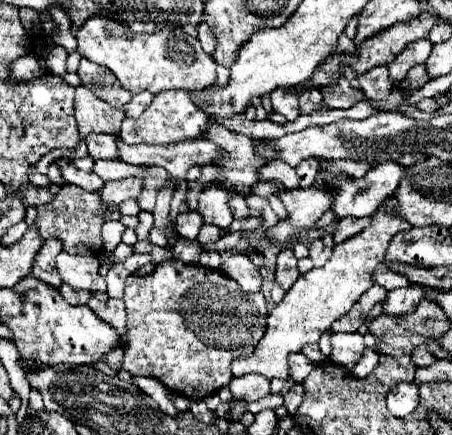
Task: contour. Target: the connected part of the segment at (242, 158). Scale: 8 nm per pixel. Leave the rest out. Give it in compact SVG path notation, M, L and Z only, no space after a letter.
M218 123L210 125L210 129L206 131L204 137L206 137L208 141L216 143L216 145L224 151L224 155L220 155L218 161L214 161L218 167L222 167L222 173L220 173L218 179L210 181L210 183L206 185L206 189L200 193L200 205L198 205L196 211L202 215L202 221L204 221L206 225L214 225L224 229L224 227L228 227L234 220L232 211L230 211L230 205L228 205L230 195L234 195L234 193L238 193L238 195L252 195L252 187L256 185L256 181L260 181L258 171L260 171L260 167L264 167L268 161L266 161L262 155L256 153L254 143L252 143L250 137L240 135L240 133L232 133L232 131L228 131L226 127L222 127L222 125L218 125Z

